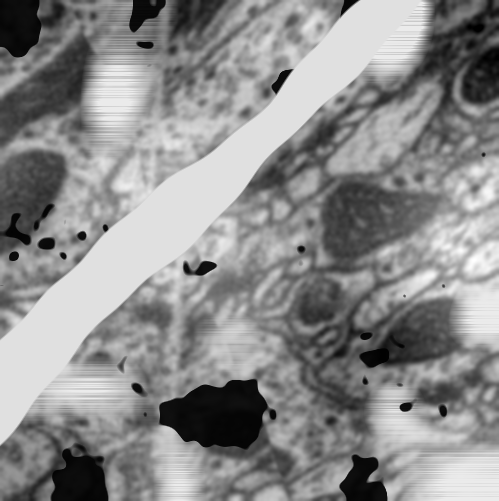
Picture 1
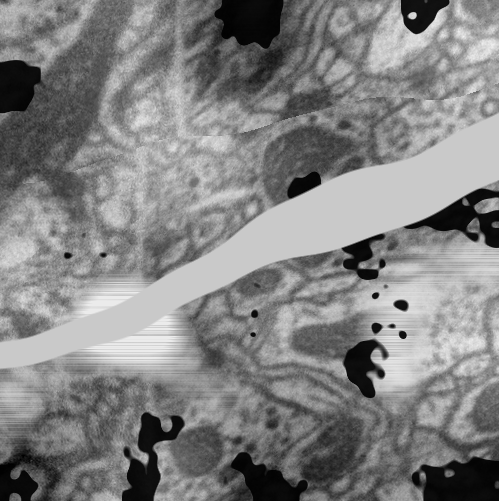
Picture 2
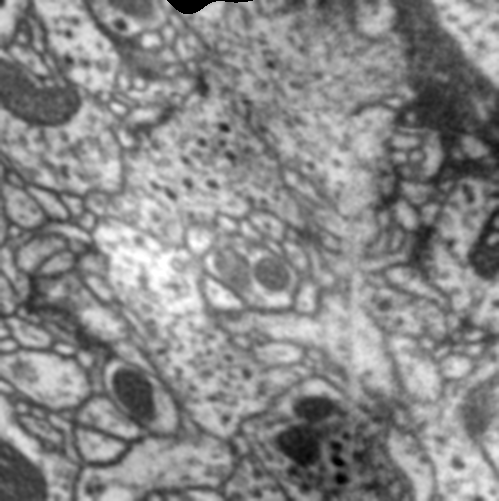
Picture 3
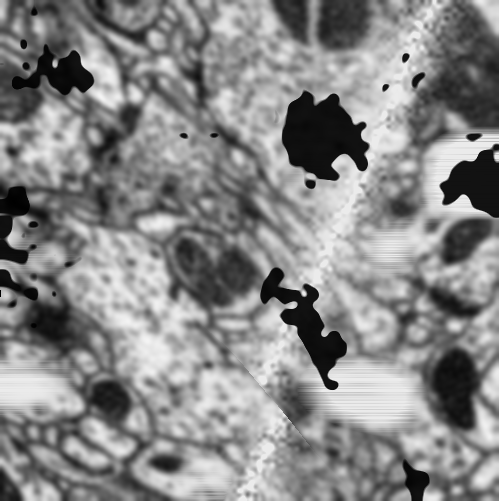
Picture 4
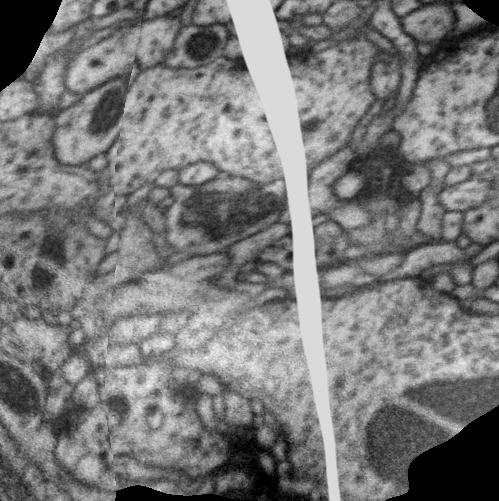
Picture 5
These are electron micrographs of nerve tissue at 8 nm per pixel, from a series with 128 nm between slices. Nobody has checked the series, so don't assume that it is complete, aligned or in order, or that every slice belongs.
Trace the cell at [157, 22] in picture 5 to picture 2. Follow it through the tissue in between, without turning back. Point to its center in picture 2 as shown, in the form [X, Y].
[430, 460]

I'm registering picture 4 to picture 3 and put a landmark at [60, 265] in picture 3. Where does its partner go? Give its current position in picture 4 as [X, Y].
[46, 285]

